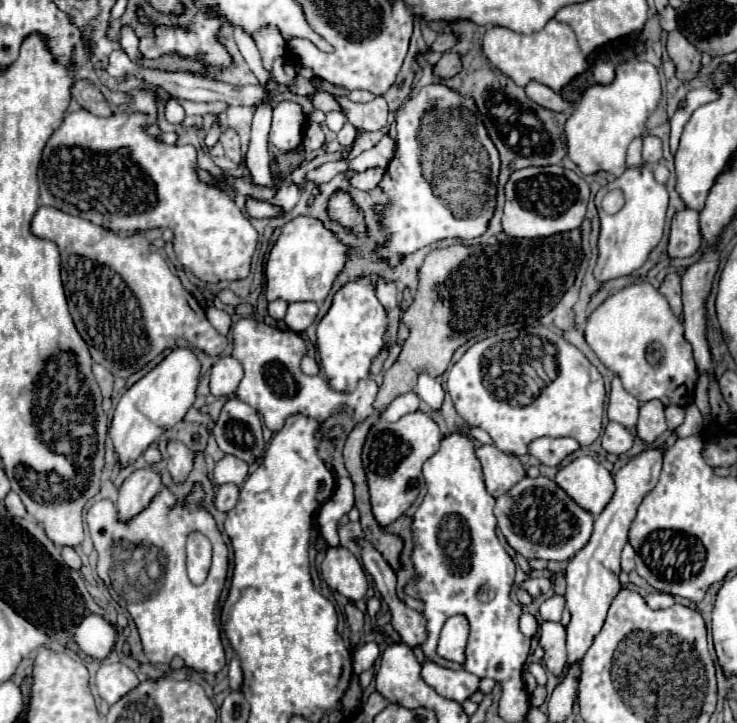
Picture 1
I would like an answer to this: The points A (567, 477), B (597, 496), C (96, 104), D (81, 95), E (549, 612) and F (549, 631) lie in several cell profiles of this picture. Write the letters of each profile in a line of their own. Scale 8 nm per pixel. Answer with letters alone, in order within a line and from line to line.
A B
C D
E
F

